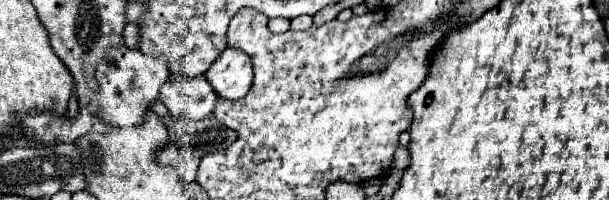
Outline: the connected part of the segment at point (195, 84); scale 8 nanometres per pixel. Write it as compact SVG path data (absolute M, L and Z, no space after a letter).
M179 74L169 76L169 80L161 86L159 98L163 100L171 116L191 120L207 118L217 102L215 90L203 76L185 78Z

